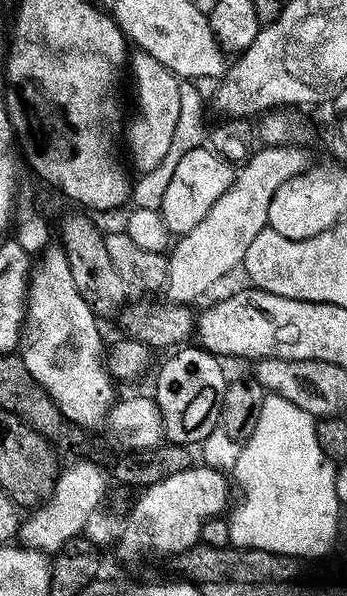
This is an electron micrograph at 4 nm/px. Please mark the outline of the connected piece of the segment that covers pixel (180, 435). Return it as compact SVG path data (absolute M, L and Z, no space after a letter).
M202 348L187 349L176 349L172 353L175 355L160 368L153 397L159 405L166 441L191 448L203 442L205 436L217 428L219 406L229 378L223 375L224 363L216 355Z

